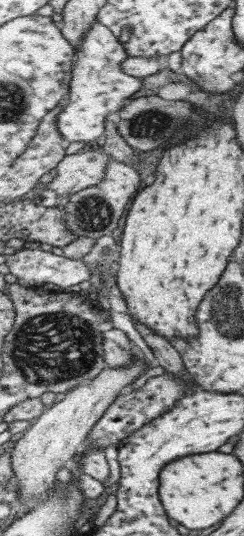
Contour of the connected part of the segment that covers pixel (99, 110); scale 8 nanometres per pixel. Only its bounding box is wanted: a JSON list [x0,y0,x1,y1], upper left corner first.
[55,20,141,146]

